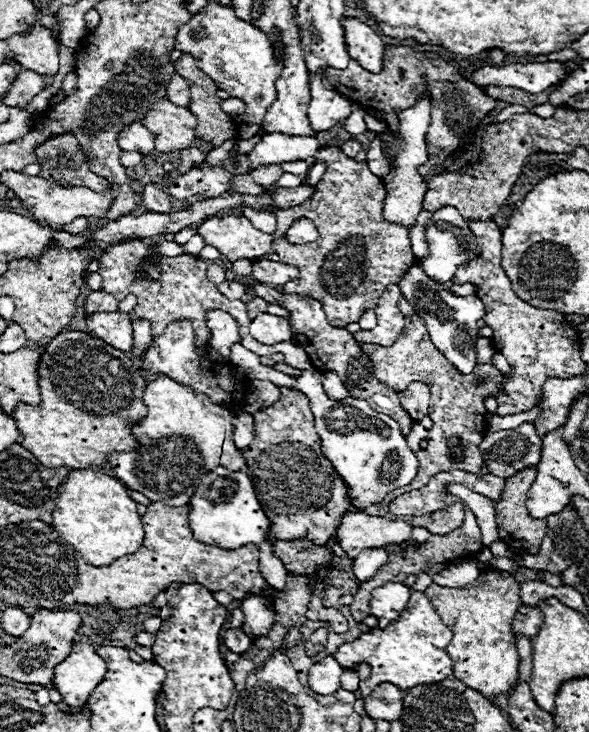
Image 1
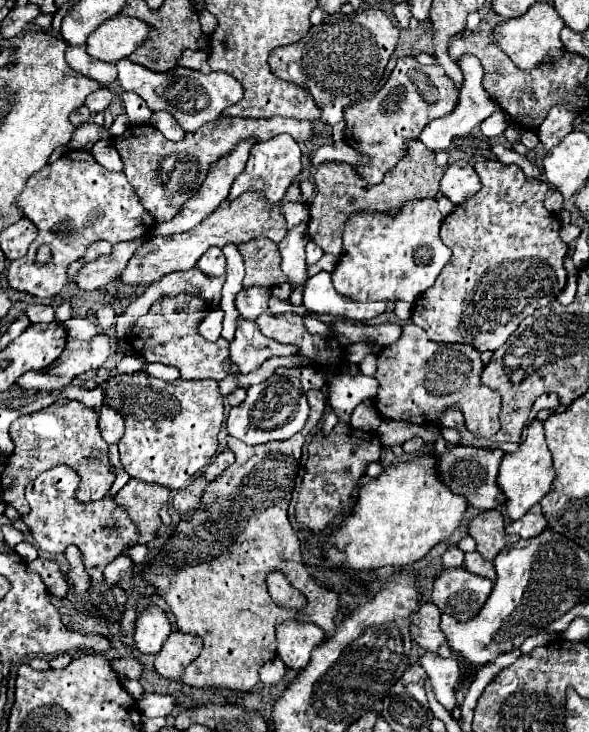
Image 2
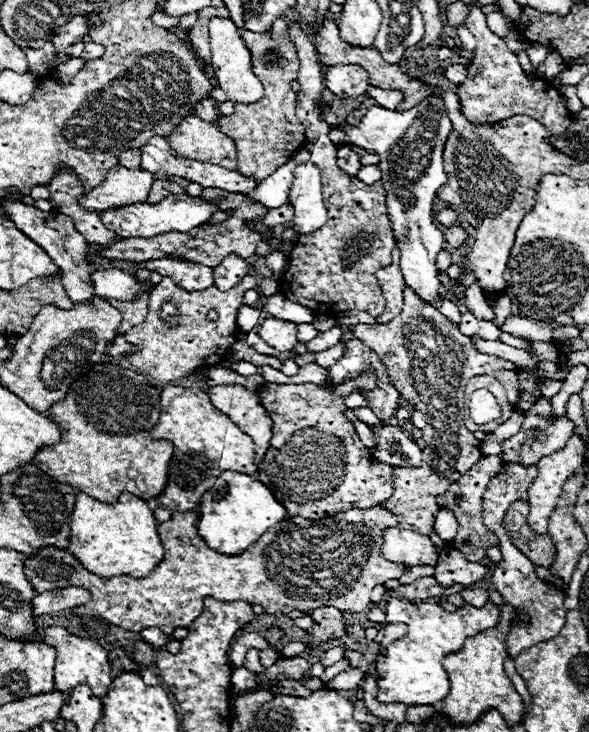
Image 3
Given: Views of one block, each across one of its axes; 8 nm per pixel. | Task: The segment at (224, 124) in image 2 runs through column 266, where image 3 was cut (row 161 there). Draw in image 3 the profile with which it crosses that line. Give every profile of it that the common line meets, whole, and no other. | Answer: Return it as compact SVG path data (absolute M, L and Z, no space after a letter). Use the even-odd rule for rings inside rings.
M132 148L132 150L122 152L118 162L120 162L120 166L124 166L128 170L136 170L140 166L140 148Z

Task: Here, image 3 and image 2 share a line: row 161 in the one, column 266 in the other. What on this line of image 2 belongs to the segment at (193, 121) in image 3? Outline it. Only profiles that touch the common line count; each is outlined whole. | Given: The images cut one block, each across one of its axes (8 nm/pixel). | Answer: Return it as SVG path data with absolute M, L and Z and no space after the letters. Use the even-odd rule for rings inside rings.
M244 192L236 200L224 200L218 206L214 216L208 216L194 232L186 232L186 236L154 236L146 240L136 254L130 258L128 266L120 274L120 280L126 284L152 284L162 276L178 270L190 270L198 262L198 258L212 246L224 248L224 244L242 244L258 236L266 236L274 242L280 242L286 236L286 218L282 214L282 202L270 204L262 192Z

